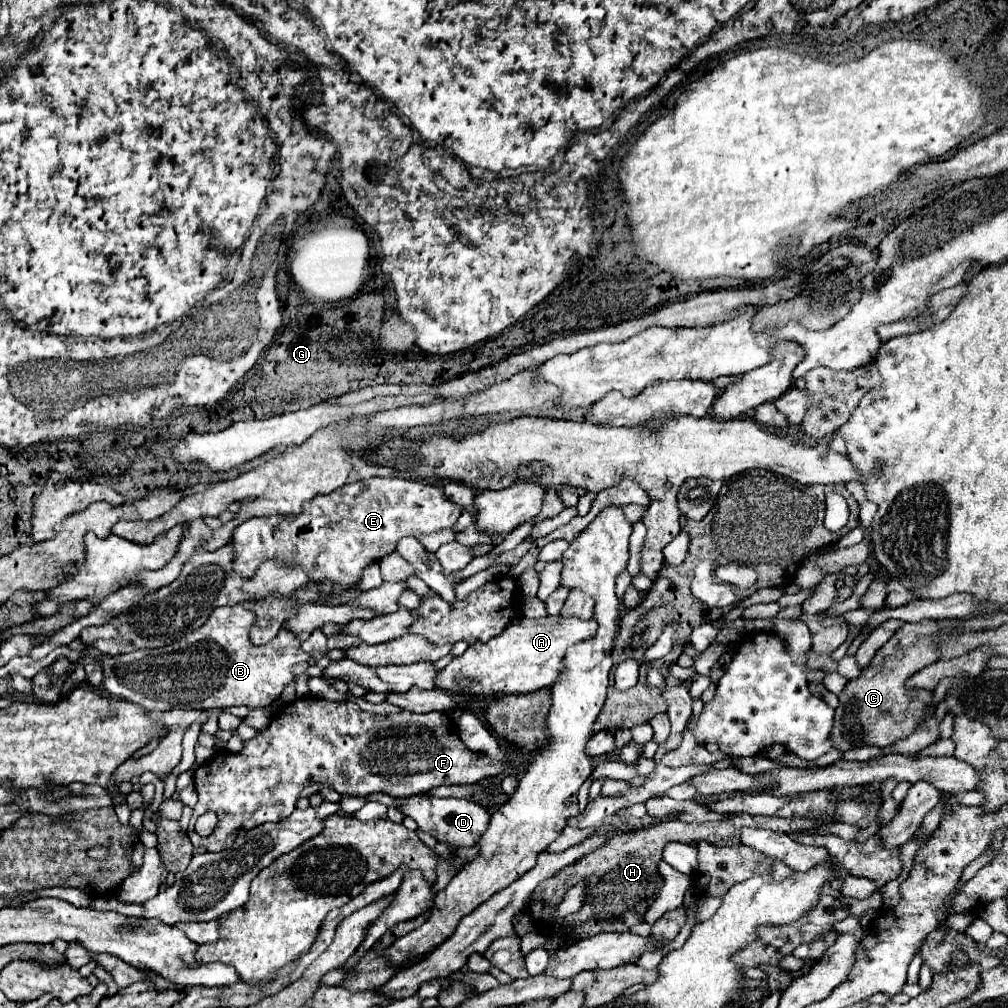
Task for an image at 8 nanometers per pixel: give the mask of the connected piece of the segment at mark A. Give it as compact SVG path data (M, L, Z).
M547 615L541 619L519 619L509 625L501 635L493 637L487 643L469 645L463 657L455 657L437 679L437 685L447 691L455 691L455 675L465 675L477 681L471 689L475 695L497 695L497 693L531 693L543 687L551 687L561 677L563 657L567 647L595 637L597 623L593 619L577 619L563 615Z

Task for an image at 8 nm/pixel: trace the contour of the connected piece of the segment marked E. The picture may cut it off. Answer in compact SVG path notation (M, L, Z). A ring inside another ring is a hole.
M383 477L355 481L355 483L335 489L329 495L317 495L315 499L307 501L299 515L251 517L243 521L233 531L233 537L231 537L235 541L233 569L241 577L253 577L255 569L265 559L275 557L279 563L299 563L313 581L327 585L325 591L331 591L329 587L331 583L357 585L361 581L363 569L371 563L377 563L381 557L393 553L397 549L397 543L403 537L413 535L413 533L429 535L433 531L453 527L461 513L463 509L455 505L451 499L447 499L443 489L437 485L425 485L417 481L405 481L405 479L383 479Z

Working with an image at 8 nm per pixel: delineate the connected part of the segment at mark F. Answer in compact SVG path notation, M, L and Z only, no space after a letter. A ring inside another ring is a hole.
M319 697L295 699L295 701L287 703L287 705L283 705L283 707L279 709L279 713L273 717L271 725L269 725L267 729L259 731L255 739L247 741L239 753L233 755L233 753L221 751L221 753L213 755L205 765L197 767L197 771L195 771L193 777L195 777L195 791L197 791L197 795L199 795L199 801L197 801L195 809L193 809L191 825L189 825L189 829L187 829L189 841L191 841L195 847L205 847L207 851L223 851L225 847L229 847L229 845L235 841L239 829L253 829L255 825L261 825L261 823L267 823L267 821L279 822L281 819L289 817L289 815L295 811L297 799L301 799L301 797L311 797L311 795L315 795L321 787L331 787L331 789L335 789L337 793L347 793L347 795L355 795L355 797L365 797L365 795L371 795L371 793L377 793L377 791L387 793L387 795L391 795L391 797L409 797L409 795L417 795L417 793L427 793L427 791L431 791L431 789L435 789L435 787L441 787L441 785L469 785L469 783L477 783L477 781L487 779L487 777L497 777L497 775L501 775L501 773L505 771L505 765L503 765L499 759L493 759L493 757L489 757L487 753L479 753L479 751L476 753L475 751L471 751L471 749L467 749L467 747L463 745L463 741L459 739L459 735L455 733L455 725L453 725L451 717L445 715L445 713L429 711L429 713L419 715L419 713L411 713L411 711L401 711L401 713L391 713L391 715L367 715L367 713L363 713L361 709L355 709L355 715L353 715L353 707L355 707L355 705L351 705L351 703L325 701L325 699L319 699ZM207 811L217 813L219 823L217 823L215 831L213 831L209 837L201 837L201 835L195 833L195 821L197 821L199 815L203 815L203 813L207 813Z

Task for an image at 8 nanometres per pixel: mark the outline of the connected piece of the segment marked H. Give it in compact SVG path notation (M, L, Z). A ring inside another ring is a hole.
M735 813L729 815L723 821L713 821L713 823L685 823L679 819L669 819L655 823L645 829L637 829L631 833L617 835L597 847L595 851L583 855L575 863L563 867L559 873L555 873L551 879L545 879L539 887L529 897L529 903L519 911L521 915L529 915L535 923L535 929L543 933L545 937L557 937L563 941L579 941L587 939L597 933L623 933L629 931L631 927L639 925L645 921L645 911L647 911L647 901L655 895L659 887L659 861L661 853L667 843L677 841L677 843L699 843L707 841L717 847L729 847L737 845L741 837L743 827L753 827L753 829L771 829L775 833L785 833L791 835L795 831L805 831L805 829L817 829L823 825L835 823L833 817L819 817L819 819L809 819L809 817L769 817L769 815L743 815ZM579 881L587 881L585 887L585 901L583 907L563 919L557 917L557 907L563 901L565 893L577 885Z

